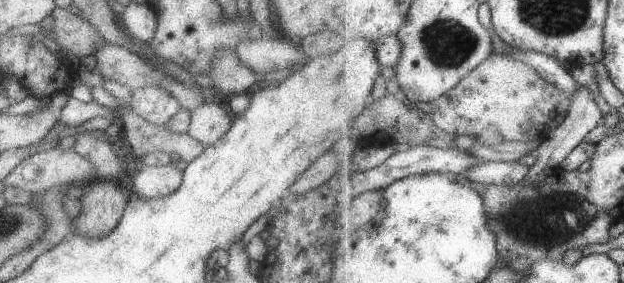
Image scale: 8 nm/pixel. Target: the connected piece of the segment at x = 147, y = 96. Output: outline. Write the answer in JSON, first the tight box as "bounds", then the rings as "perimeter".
{"bounds":[132,87,180,126],"perimeter":[[[146,87],[132,91],[133,113],[157,126],[164,126],[178,111],[180,103],[164,89]]]}

